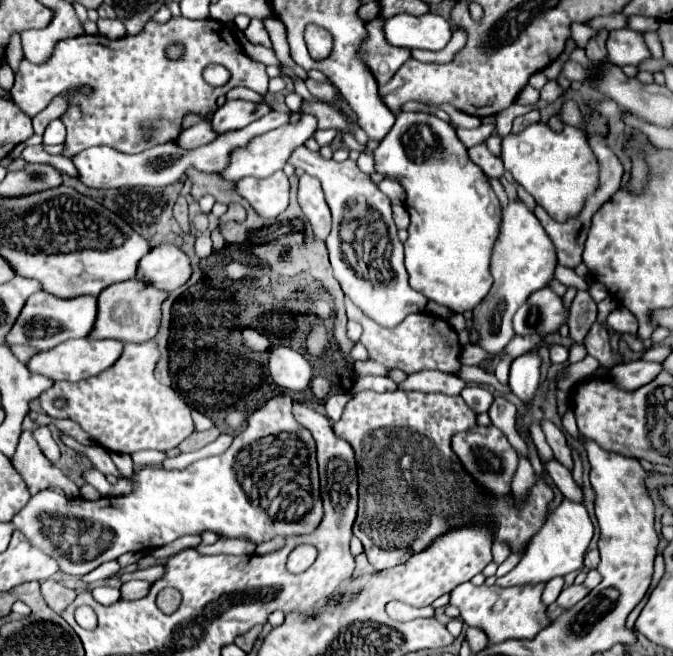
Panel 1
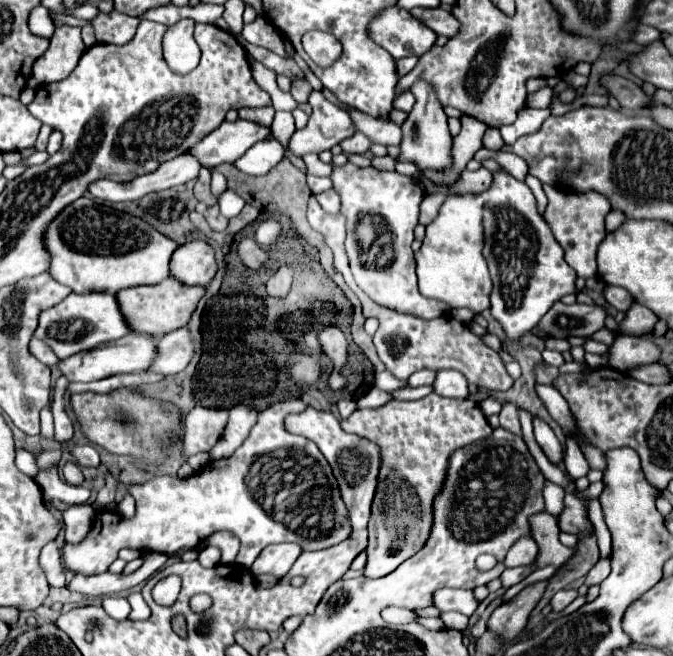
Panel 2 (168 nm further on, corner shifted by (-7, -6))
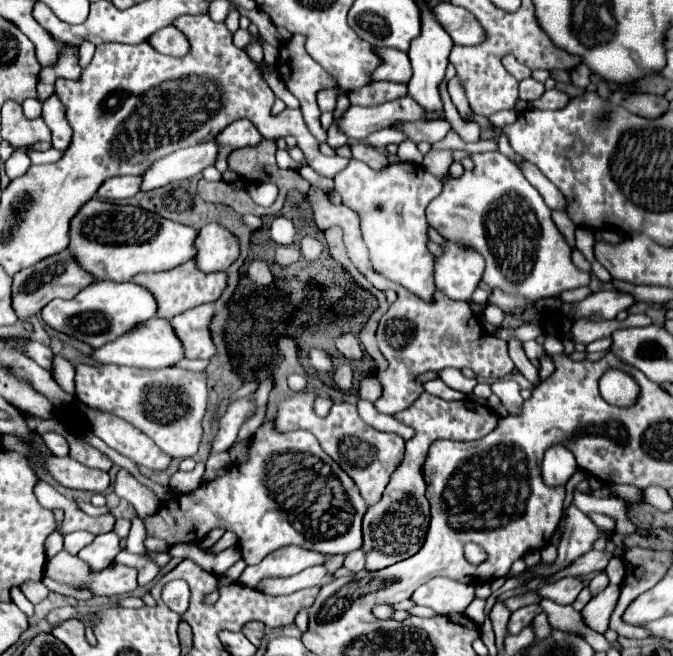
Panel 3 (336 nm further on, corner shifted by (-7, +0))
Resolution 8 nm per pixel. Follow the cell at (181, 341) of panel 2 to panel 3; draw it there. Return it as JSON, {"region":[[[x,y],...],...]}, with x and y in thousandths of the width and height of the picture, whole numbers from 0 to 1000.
{"region":[[[299,463],[254,488],[254,497],[275,530],[275,546],[314,546],[319,543],[319,524],[314,518],[314,485],[319,479],[316,463]]]}

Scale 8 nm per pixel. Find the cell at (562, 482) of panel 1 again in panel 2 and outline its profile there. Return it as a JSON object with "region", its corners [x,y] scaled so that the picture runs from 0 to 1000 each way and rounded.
{"region":[[[753,613],[741,631],[741,643],[744,643],[744,652],[750,655],[759,655],[762,662],[771,662],[777,665],[774,659],[774,649],[771,649],[771,640],[768,640],[768,616],[759,616]]]}

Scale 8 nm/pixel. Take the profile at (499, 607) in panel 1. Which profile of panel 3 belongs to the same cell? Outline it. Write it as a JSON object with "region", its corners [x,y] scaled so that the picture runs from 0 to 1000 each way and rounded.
{"region":[[[643,881],[614,902],[611,915],[620,924],[634,924],[649,936],[691,933],[706,912],[706,893],[685,890],[670,881]]]}

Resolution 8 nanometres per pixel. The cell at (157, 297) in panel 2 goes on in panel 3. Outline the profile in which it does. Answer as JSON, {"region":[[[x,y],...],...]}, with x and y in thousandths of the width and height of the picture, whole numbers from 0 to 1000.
{"region":[[[278,396],[275,402],[263,405],[263,409],[254,409],[254,412],[245,412],[245,415],[230,415],[230,418],[204,418],[198,424],[201,433],[210,433],[215,439],[221,439],[233,457],[233,482],[236,485],[248,485],[254,488],[257,482],[281,473],[281,470],[290,470],[296,463],[308,463],[308,460],[319,460],[331,442],[337,439],[337,427],[340,427],[340,418],[337,415],[299,415],[290,402],[290,396]]]}

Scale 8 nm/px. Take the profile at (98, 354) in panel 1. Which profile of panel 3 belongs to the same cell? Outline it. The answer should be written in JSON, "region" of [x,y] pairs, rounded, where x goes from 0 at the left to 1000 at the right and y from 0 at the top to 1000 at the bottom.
{"region":[[[224,485],[212,494],[204,494],[201,500],[195,500],[195,506],[186,506],[171,521],[162,521],[153,530],[141,534],[138,546],[147,555],[180,555],[180,558],[201,558],[201,561],[242,561],[242,558],[260,558],[275,543],[272,543],[272,524],[266,515],[260,515],[260,506],[257,506],[251,488]]]}

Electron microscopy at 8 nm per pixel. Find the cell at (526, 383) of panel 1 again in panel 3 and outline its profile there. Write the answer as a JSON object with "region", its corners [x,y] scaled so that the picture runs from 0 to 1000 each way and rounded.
{"region":[[[822,680],[807,698],[807,735],[813,741],[840,741],[857,720],[857,704],[837,680]]]}

